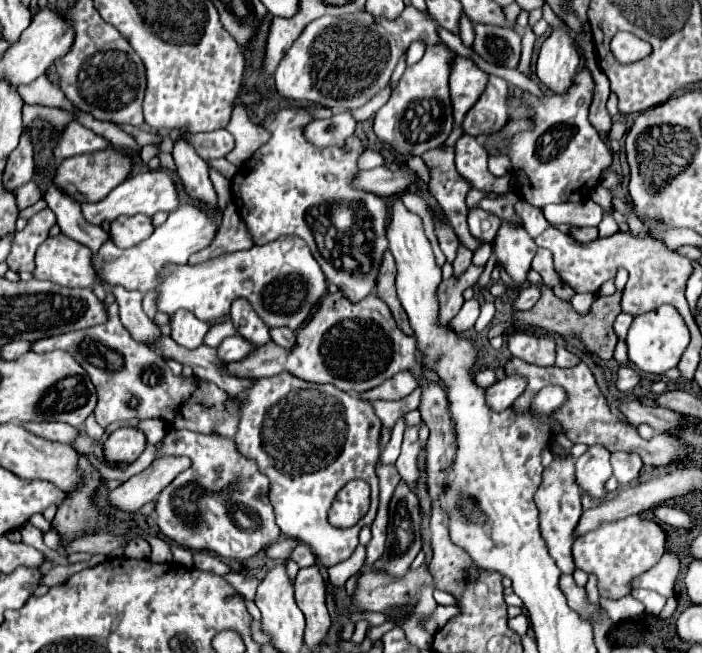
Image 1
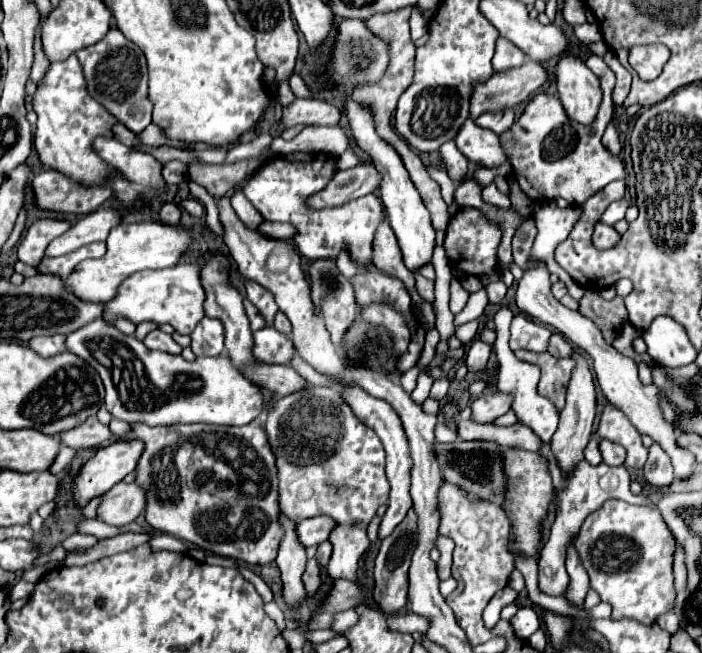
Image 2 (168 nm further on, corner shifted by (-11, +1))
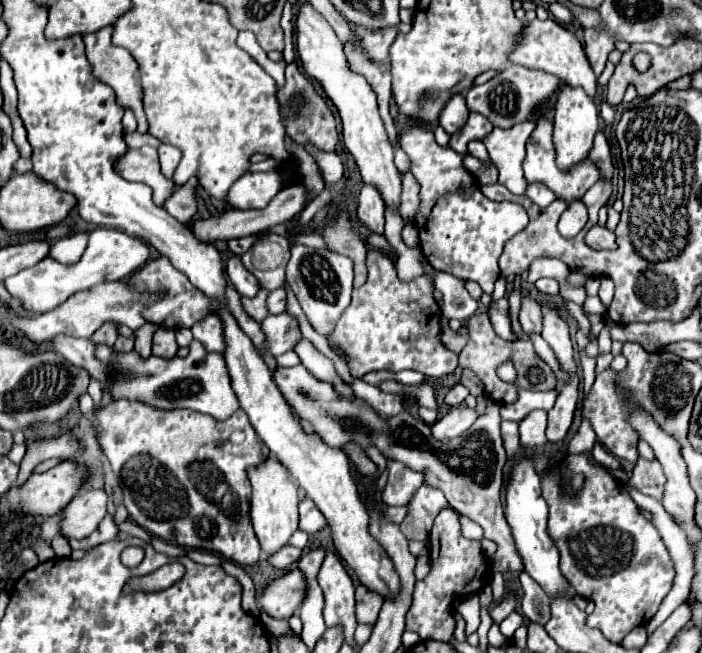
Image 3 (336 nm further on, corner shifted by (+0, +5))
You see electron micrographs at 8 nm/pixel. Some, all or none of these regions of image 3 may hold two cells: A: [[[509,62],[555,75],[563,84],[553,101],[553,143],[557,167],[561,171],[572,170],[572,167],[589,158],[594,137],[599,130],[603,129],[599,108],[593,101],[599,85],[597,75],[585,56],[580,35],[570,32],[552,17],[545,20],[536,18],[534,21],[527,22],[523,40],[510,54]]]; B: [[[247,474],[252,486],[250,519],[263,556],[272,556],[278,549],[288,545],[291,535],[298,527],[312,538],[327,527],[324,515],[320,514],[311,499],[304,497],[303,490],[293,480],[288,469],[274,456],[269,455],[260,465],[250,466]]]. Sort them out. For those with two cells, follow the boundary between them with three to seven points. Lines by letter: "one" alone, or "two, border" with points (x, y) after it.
A: two, border (563, 85), (580, 86), (592, 98)
B: two, border (303, 496), (298, 503), (299, 526)

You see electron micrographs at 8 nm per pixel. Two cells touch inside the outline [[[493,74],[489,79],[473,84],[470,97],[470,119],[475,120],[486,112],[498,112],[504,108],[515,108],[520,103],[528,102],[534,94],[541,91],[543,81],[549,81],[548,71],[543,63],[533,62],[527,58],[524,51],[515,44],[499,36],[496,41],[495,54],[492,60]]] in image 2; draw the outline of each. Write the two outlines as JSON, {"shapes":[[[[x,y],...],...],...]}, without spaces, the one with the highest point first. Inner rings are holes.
{"shapes":[[[[499,36],[492,60],[494,72],[502,72],[523,65],[526,59],[527,55],[524,51],[520,51],[515,44],[511,44],[511,41],[505,39],[505,37]]],[[[526,59],[523,65],[509,68],[502,72],[493,72],[489,79],[473,84],[472,94],[470,97],[470,119],[475,120],[486,112],[498,112],[504,108],[515,108],[520,103],[528,102],[534,94],[541,91],[543,81],[547,83],[548,71],[543,63],[533,62]]]]}

